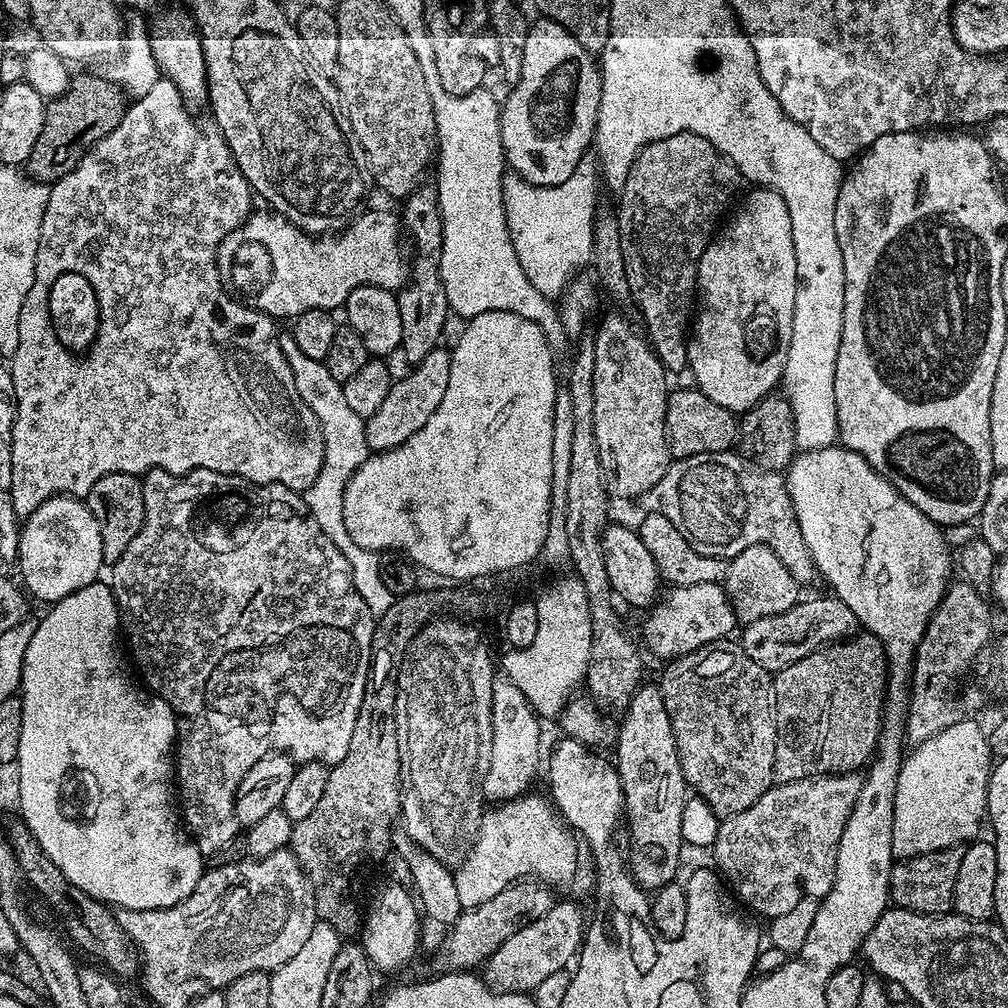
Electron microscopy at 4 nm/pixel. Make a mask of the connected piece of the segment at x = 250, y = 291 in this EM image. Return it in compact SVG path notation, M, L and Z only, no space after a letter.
M364 210L339 235L325 234L317 238L294 226L285 216L263 211L249 215L240 227L226 234L216 255L216 265L224 287L248 308L257 308L273 318L295 318L306 310L332 312L343 309L346 298L350 298L350 294L358 290L358 286L378 286L387 292L396 292L408 282L410 264L406 259L405 249L404 252L400 249L402 220L397 213L395 216L392 212Z

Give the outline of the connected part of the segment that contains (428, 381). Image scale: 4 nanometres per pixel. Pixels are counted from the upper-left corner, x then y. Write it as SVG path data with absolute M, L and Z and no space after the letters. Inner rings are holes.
M438 346L422 362L411 369L409 376L404 376L393 383L392 388L382 401L382 406L374 410L364 421L366 430L366 442L373 453L388 452L392 448L402 446L406 438L418 434L430 414L438 410L442 398L446 394L446 385L450 383L450 362L452 361L451 351L447 347Z

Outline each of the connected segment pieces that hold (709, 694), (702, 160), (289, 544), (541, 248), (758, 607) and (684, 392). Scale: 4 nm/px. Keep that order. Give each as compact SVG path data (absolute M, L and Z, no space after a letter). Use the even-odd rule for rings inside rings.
M724 646L699 648L697 652L677 656L667 661L663 665L664 673L661 674L660 680L658 679L662 702L666 702L666 714L670 714L670 726L674 730L674 742L678 746L678 758L682 766L684 783L699 799L706 802L706 806L710 806L710 810L714 810L717 818L733 816L750 806L754 806L754 802L758 802L758 798L762 798L762 794L766 794L769 788L773 787L772 775L774 774L774 754L776 753L776 718L772 699L773 673L767 672L762 666L758 666L758 662L754 662L748 655L735 647L732 647L733 649L720 647Z
M679 132L670 138L650 142L643 148L634 158L623 188L619 189L620 249L626 266L626 278L630 282L635 307L640 307L644 324L648 327L646 339L660 359L660 365L669 373L683 373L687 369L690 317L697 295L696 267L721 223L720 215L729 211L728 203L740 184L740 171L714 145L706 142L704 136Z
M152 468L149 472L144 473L142 483L144 486L142 490L142 498L144 499L142 530L138 530L134 542L130 542L130 546L126 546L122 558L118 558L118 562L111 565L112 580L110 579L110 587L113 596L116 597L116 605L120 611L120 626L123 635L128 635L128 648L136 655L136 664L140 667L141 674L144 675L145 681L143 680L143 683L153 693L159 694L170 705L172 713L176 715L178 739L174 749L174 780L178 785L178 808L182 813L182 823L188 835L192 837L193 842L198 846L198 850L205 858L212 858L215 852L222 851L235 838L236 832L238 833L238 825L236 823L238 786L242 782L242 778L246 778L246 774L250 770L250 766L254 766L254 762L258 762L262 757L273 752L283 752L297 762L315 762L329 766L342 762L342 758L346 758L346 750L350 750L350 738L354 735L354 722L358 722L358 710L362 706L362 698L368 685L368 672L372 668L372 639L376 629L376 620L372 615L372 611L366 606L366 602L362 602L362 594L358 594L358 590L354 586L350 562L346 562L342 550L338 550L338 546L324 533L322 526L318 526L318 522L314 522L314 518L310 514L310 510L306 506L301 493L291 492L290 489L281 484L255 484L237 476L222 474L214 470L202 470L201 468L195 468L195 470L188 472L185 476L175 476L161 468Z
M591 158L580 160L574 174L570 174L570 178L566 178L566 182L558 186L536 188L530 182L520 179L515 172L505 171L502 180L502 202L506 206L506 226L514 242L514 254L518 254L518 262L522 270L526 270L526 278L530 278L530 286L534 286L538 294L549 298L559 297L573 277L579 273L576 271L593 263L594 226L598 215L596 199L599 196L600 172Z
M755 544L742 550L742 554L727 561L727 566L722 583L741 625L758 618L770 618L770 614L782 614L782 610L790 610L801 599L801 585L797 584L786 566L782 566L778 554L774 554L774 550L764 544Z
M695 386L673 387L666 402L666 434L668 451L678 460L685 460L694 454L727 452L738 440L738 416L726 410L726 406L710 402L710 398L706 398L706 394L702 394Z

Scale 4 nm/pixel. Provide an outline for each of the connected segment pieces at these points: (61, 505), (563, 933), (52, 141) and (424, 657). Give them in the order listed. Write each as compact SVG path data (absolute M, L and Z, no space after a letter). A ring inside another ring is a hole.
M52 496L23 521L18 576L29 597L47 602L61 600L74 594L74 590L82 590L82 586L97 583L96 575L104 567L102 530L83 499Z
M557 899L542 918L522 926L518 934L506 938L482 965L482 979L494 992L532 994L550 974L567 969L577 959L586 931L586 916L572 900Z
M88 70L81 72L84 72L81 76L73 75L71 77L66 94L62 94L57 100L47 101L42 134L38 134L38 142L34 142L34 150L30 150L30 158L26 165L27 175L31 176L33 180L37 180L39 184L51 186L63 178L76 164L78 153L87 152L99 140L106 138L106 134L110 134L110 130L114 130L114 126L118 126L118 122L122 122L122 118L128 112L129 97L114 80L107 75L104 75L105 77L91 76L88 73L91 71Z
M436 618L425 624L404 653L404 662L399 670L398 682L396 683L396 733L398 734L398 754L400 755L400 779L402 787L400 789L400 811L399 815L404 816L402 827L408 832L413 842L419 844L426 852L433 855L438 862L449 869L455 869L468 856L468 850L472 846L473 840L477 837L481 818L486 811L486 801L483 794L484 778L486 770L490 768L490 758L492 757L492 656L488 653L488 648L484 645L484 640L480 637L480 632L476 628L471 628L463 619L454 618L452 620L442 620L446 618Z

